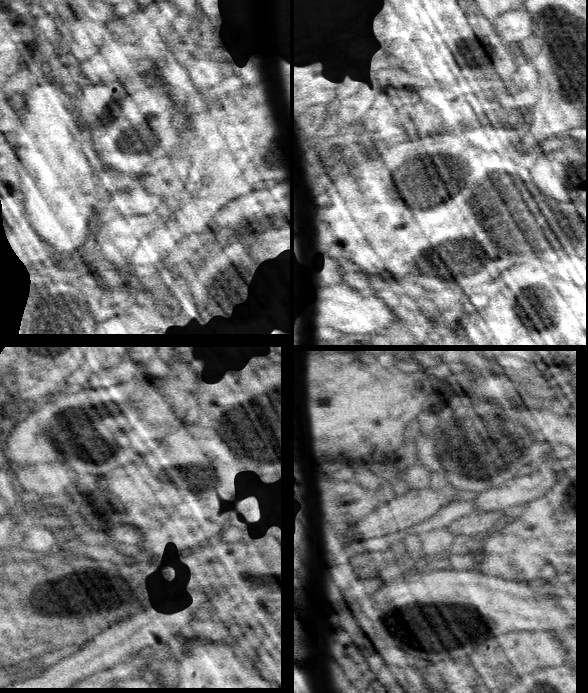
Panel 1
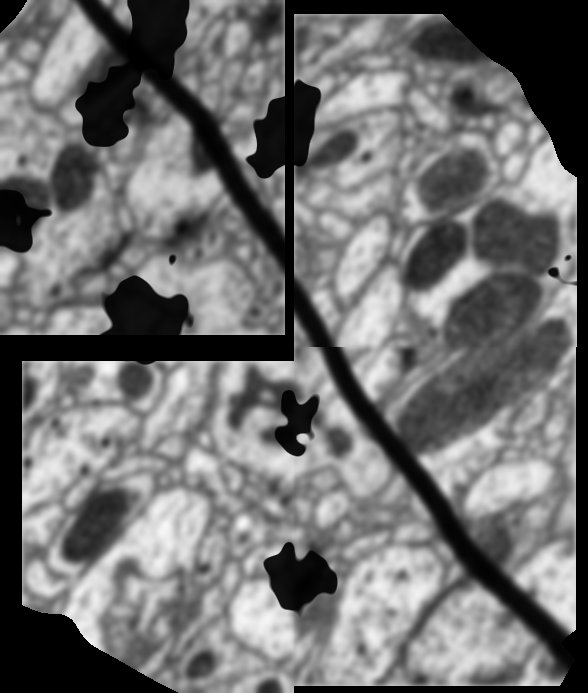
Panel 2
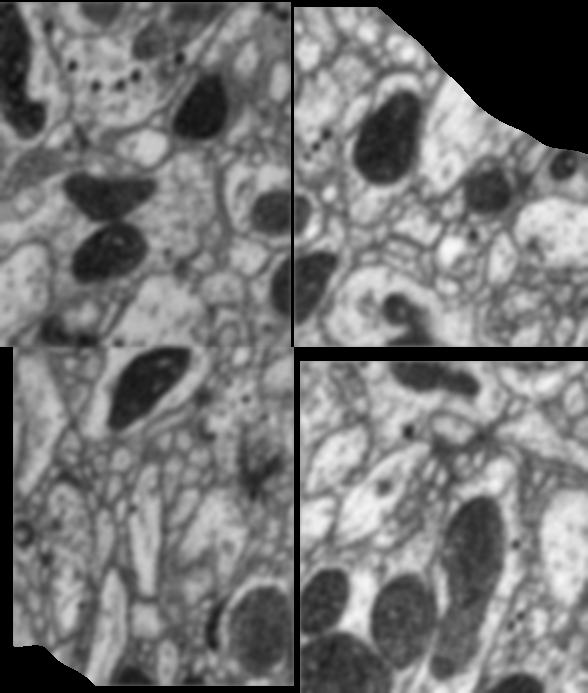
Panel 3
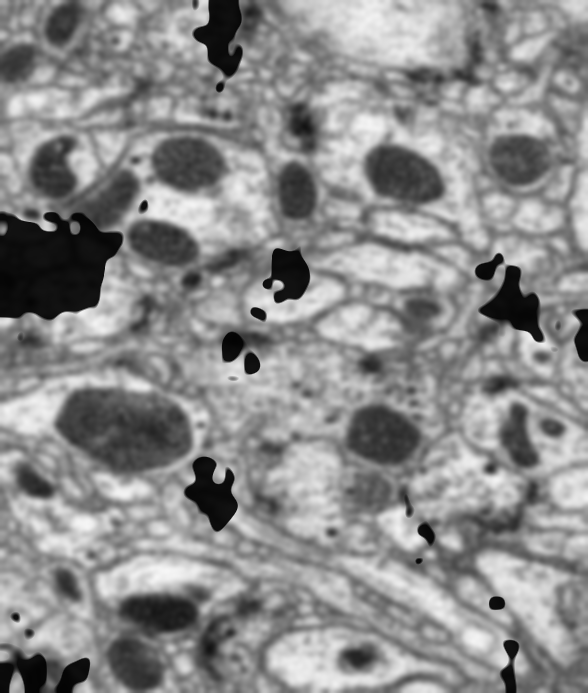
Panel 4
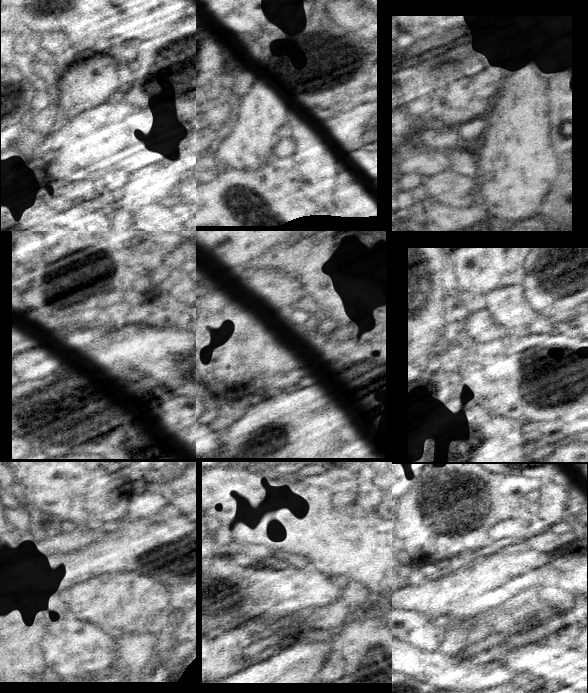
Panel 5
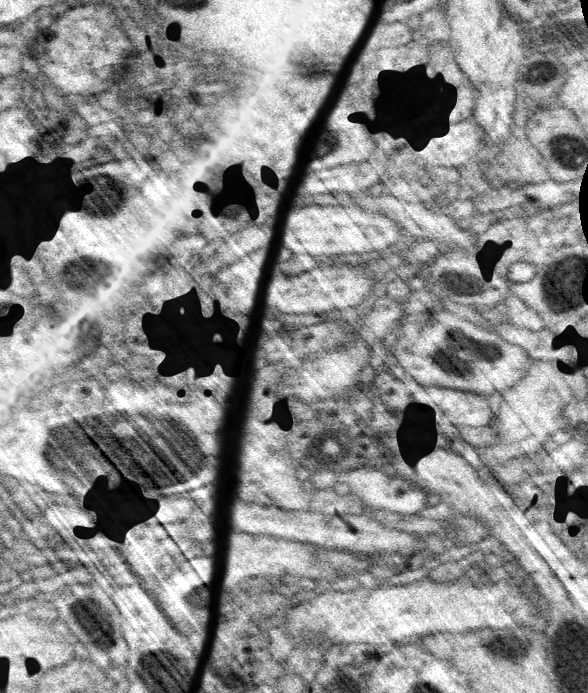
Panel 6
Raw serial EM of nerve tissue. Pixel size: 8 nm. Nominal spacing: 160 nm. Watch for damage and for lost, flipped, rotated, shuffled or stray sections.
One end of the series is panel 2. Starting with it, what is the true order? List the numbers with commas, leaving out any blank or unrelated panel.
2, 3, 5, 1, 4, 6

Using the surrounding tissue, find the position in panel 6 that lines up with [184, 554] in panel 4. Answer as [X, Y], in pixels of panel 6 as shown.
[197, 565]

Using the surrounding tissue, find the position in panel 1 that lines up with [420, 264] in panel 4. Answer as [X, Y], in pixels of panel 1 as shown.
[235, 247]

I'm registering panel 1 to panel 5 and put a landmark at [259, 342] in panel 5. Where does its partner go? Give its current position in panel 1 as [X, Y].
[357, 427]

